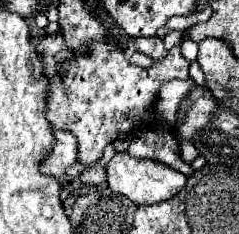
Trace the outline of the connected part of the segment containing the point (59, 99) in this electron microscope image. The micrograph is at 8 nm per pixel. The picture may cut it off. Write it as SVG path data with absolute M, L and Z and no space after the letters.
M61 33L45 35L37 47L43 57L45 73L49 75L49 109L47 119L53 129L71 131L79 143L79 161L91 165L103 157L103 149L119 135L139 135L141 131L157 125L155 105L159 101L159 89L173 79L187 81L190 63L181 55L181 44L173 47L165 59L157 65L143 69L131 65L121 49L107 47L107 43L93 43L87 55L71 51L63 43Z

